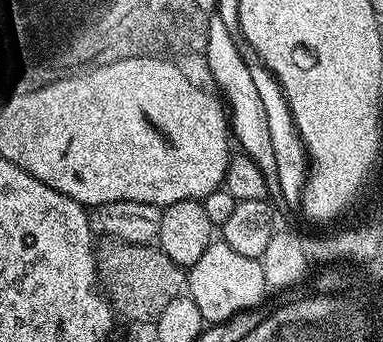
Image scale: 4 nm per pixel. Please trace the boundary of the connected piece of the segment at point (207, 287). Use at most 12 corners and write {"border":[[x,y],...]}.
{"border":[[221,239],[186,270],[186,296],[207,323],[258,309],[259,260]]}

